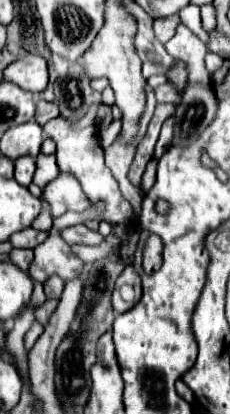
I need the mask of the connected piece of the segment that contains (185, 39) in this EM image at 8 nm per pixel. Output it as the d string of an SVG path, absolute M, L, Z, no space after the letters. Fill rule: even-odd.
M180 25L176 29L176 35L166 43L166 51L186 65L188 69L186 85L194 85L200 81L200 85L212 87L210 73L204 67L204 55L208 53L208 47L186 25Z

